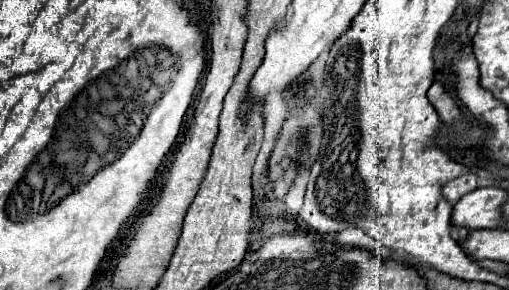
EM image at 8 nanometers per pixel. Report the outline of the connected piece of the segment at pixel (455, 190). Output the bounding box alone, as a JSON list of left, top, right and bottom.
[443,173,477,203]

